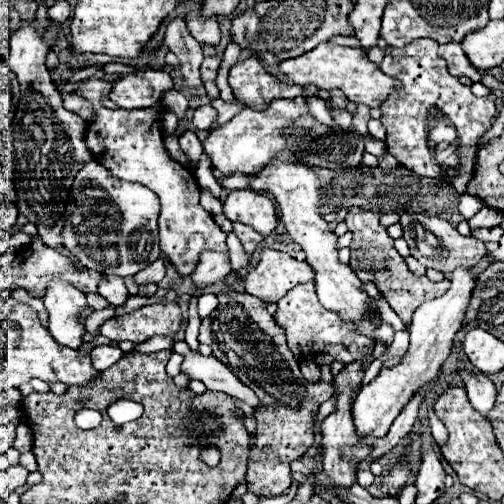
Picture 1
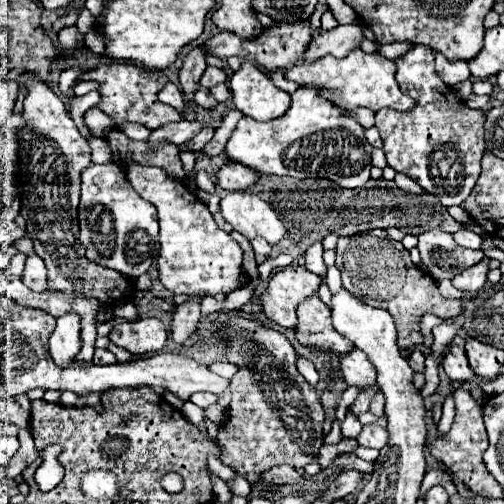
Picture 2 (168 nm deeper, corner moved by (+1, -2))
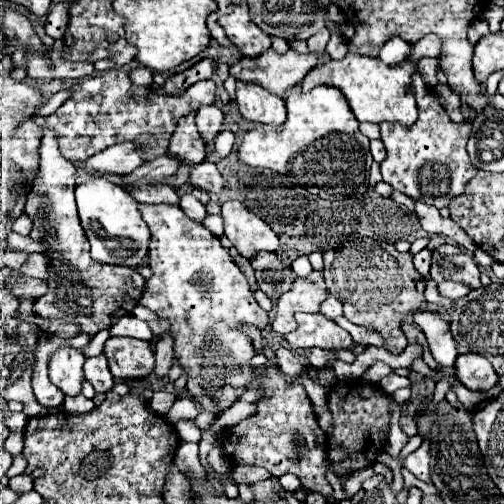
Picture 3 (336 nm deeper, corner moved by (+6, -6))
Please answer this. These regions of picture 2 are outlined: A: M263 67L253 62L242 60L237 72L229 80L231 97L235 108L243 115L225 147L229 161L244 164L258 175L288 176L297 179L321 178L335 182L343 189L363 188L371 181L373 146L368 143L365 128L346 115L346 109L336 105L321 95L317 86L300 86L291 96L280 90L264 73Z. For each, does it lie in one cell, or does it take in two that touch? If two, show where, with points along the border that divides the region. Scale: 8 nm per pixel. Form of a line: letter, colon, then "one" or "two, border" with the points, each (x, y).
A: two, border (291, 96), (286, 112), (274, 119), (258, 120), (248, 115), (243, 115)

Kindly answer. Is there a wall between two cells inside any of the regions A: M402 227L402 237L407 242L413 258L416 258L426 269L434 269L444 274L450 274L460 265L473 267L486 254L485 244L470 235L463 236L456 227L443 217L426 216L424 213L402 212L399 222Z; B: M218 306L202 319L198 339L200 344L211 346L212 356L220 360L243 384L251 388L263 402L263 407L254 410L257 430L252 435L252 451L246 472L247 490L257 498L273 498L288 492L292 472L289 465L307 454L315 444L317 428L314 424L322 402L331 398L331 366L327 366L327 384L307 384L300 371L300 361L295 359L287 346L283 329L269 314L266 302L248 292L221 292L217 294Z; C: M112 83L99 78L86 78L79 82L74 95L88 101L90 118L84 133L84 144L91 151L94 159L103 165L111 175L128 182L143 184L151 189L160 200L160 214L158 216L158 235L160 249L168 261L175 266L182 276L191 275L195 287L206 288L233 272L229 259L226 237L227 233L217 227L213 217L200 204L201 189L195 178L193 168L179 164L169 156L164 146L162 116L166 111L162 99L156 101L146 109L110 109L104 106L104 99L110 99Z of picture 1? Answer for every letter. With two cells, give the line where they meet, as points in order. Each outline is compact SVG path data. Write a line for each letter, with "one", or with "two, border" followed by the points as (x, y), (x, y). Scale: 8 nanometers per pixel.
A: one
B: one
C: two, border (227, 253), (222, 250), (204, 250), (199, 255), (198, 262), (190, 274)

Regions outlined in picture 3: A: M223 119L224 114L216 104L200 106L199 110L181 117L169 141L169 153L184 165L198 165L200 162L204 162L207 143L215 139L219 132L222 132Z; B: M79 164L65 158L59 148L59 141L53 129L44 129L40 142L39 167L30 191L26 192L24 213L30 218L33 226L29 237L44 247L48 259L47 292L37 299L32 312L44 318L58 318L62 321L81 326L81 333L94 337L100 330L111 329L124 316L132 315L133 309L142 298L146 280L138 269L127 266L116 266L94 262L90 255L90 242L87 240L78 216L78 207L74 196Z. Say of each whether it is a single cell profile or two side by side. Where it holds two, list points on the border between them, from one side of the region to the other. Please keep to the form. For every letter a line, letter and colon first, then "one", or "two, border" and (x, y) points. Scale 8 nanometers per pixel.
A: two, border (196, 111), (194, 122), (197, 132), (206, 144)
B: one

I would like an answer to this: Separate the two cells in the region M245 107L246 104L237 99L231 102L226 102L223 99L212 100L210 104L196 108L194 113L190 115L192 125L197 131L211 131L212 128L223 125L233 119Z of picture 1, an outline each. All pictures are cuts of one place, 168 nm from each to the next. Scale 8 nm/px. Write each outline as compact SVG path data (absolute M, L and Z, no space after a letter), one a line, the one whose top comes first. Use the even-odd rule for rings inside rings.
M215 99L210 103L218 113L218 120L214 123L214 127L227 123L227 121L233 119L236 114L239 114L239 112L243 111L243 108L246 107L243 101L237 99L231 102L226 102L226 100L223 99Z
M210 103L196 108L190 117L192 119L192 125L197 131L211 131L214 128L214 123L218 120L218 113Z

